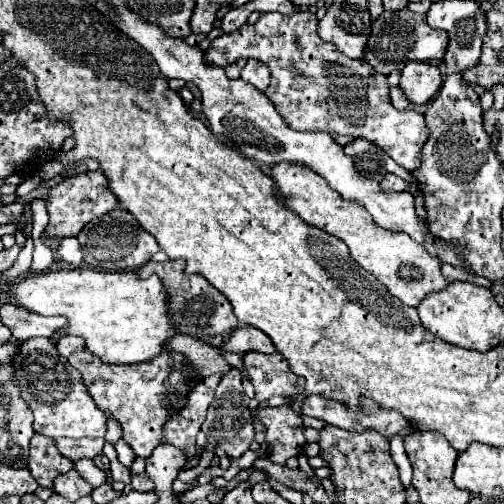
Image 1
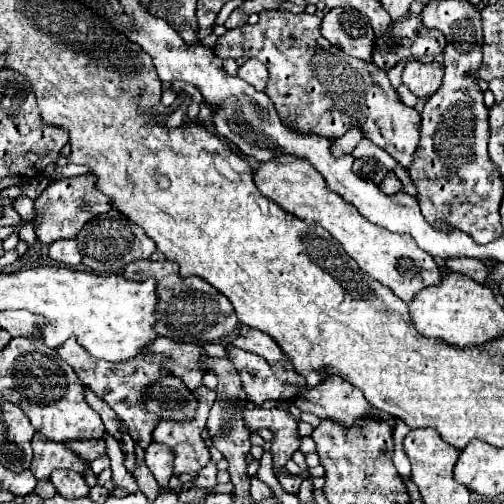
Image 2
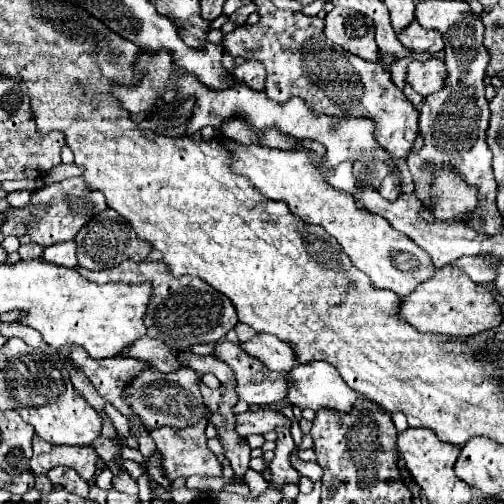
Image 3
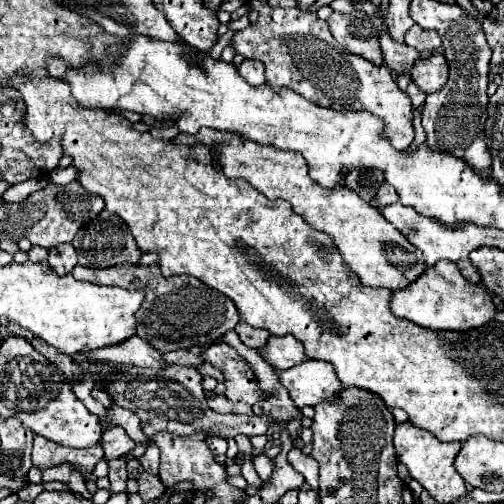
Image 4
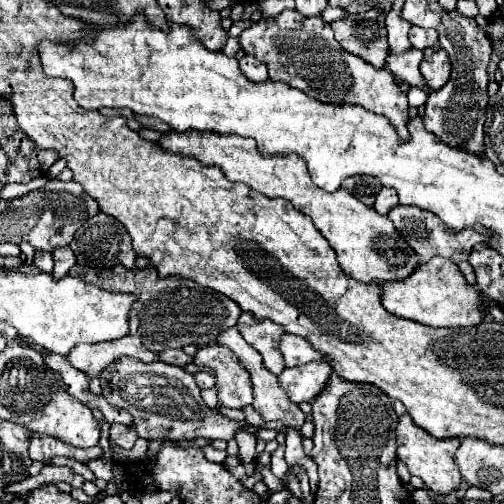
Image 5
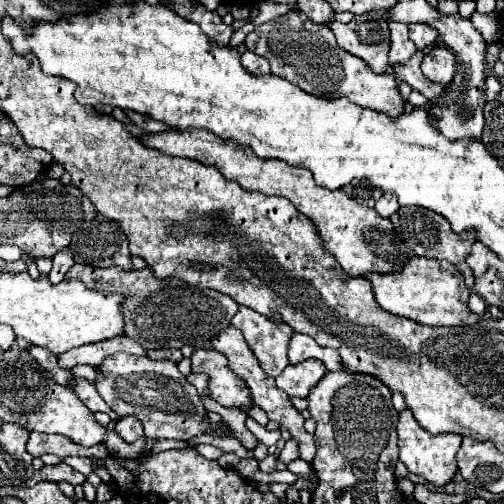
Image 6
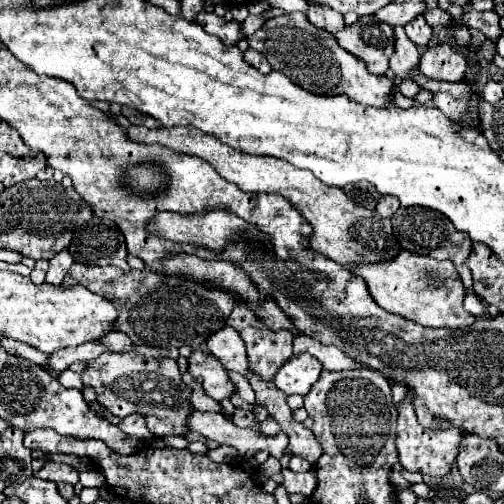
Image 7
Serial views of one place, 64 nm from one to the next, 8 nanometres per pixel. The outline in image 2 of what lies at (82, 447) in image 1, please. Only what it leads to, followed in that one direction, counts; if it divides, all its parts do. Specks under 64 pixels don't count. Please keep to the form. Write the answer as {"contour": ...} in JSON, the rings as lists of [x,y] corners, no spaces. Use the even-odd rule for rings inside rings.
{"contour":[[[102,438],[100,440],[78,440],[76,444],[66,444],[66,446],[72,448],[72,452],[78,452],[78,456],[82,456],[84,460],[94,460],[106,454]]]}

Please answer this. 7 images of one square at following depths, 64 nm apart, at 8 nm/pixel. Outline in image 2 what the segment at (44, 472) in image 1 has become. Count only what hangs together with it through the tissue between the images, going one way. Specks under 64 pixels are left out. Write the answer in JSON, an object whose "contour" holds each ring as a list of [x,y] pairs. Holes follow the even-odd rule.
{"contour":[[[34,434],[32,438],[32,466],[30,470],[38,480],[48,480],[52,470],[56,468],[66,468],[66,470],[84,470],[84,460],[80,460],[72,450],[68,450],[64,444],[56,444],[52,440],[44,440],[44,436]]]}

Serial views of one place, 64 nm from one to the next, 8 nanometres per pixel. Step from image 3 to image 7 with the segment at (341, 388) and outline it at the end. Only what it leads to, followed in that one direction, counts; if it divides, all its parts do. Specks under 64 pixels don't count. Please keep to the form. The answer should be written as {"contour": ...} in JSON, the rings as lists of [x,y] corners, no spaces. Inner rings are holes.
{"contour":[[[300,354],[290,358],[278,370],[278,374],[274,376],[274,384],[288,396],[290,394],[306,396],[312,384],[320,378],[320,372],[322,372],[322,364],[316,358],[308,354]]]}

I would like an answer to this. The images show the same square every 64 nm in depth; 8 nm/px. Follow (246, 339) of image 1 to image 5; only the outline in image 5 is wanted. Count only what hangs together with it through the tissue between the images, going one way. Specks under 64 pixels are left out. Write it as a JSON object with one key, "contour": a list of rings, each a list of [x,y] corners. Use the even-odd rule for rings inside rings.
{"contour":[[[284,334],[280,338],[280,354],[284,356],[286,366],[302,366],[312,360],[328,360],[326,356],[320,356],[308,340],[302,340],[300,336],[294,334]]]}

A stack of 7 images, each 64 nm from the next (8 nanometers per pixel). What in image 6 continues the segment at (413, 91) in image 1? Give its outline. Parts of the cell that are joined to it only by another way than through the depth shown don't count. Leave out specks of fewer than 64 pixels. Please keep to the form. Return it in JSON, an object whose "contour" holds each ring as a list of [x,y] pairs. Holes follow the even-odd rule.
{"contour":[[[436,46],[432,48],[430,54],[424,56],[422,60],[422,72],[428,80],[436,84],[450,84],[456,72],[456,58],[446,46]]]}

